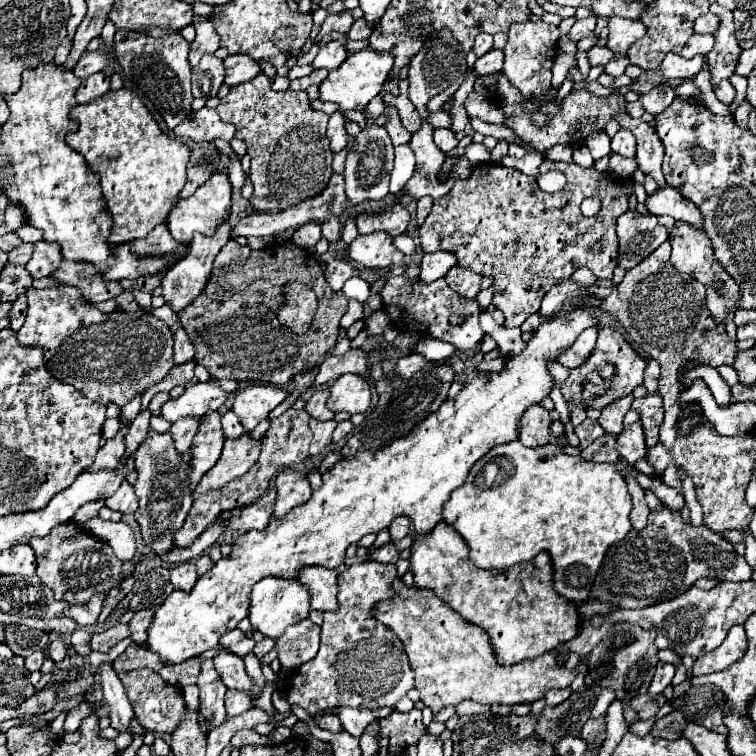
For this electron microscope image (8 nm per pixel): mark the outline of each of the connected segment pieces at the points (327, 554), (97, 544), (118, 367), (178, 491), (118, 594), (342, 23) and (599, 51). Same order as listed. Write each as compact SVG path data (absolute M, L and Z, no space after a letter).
M591 306L585 308L569 308L565 312L557 312L553 318L543 322L527 342L521 354L511 354L503 358L503 368L499 372L481 372L477 374L465 388L455 396L445 400L437 412L429 414L423 422L415 426L407 436L393 440L391 444L379 450L359 450L355 456L343 458L335 464L333 470L323 474L323 484L319 490L313 492L311 500L283 518L271 516L265 530L251 530L237 538L229 556L223 556L207 574L203 574L191 592L175 590L165 604L157 610L155 620L149 630L149 650L165 658L167 662L181 664L189 658L203 654L205 650L217 646L219 638L237 628L237 624L249 616L251 604L251 590L253 586L267 576L297 580L299 570L303 566L323 566L323 568L337 568L345 560L345 550L349 544L359 542L365 534L381 532L389 528L389 524L397 516L405 516L413 522L417 534L429 534L441 520L441 508L447 502L449 494L467 480L471 466L483 458L491 448L497 444L519 440L519 422L523 412L533 406L541 404L551 390L555 388L553 376L549 376L547 362L557 362L557 358L571 348L577 336L589 328L599 326L599 318Z
M75 522L59 524L45 538L33 538L31 548L37 558L37 576L45 586L49 586L57 600L63 602L87 602L95 590L107 590L115 586L119 578L121 560L113 554L111 546L91 536L83 526Z
M59 286L35 290L31 288L27 294L29 310L25 326L17 332L17 340L21 346L41 348L45 358L45 368L57 380L75 386L83 396L103 406L117 404L125 406L137 394L147 392L151 386L161 382L169 370L175 366L173 362L173 332L165 322L155 318L153 314L129 314L129 312L111 312L105 314L89 304L79 288Z
M149 428L145 440L139 444L135 452L135 470L137 470L137 482L135 492L139 496L139 508L135 512L135 520L141 526L141 534L145 544L151 548L153 554L165 554L173 548L171 534L183 526L189 508L193 504L191 488L189 484L189 470L191 464L181 458L181 452L177 452L173 444L171 432L155 432Z
M131 576L131 578L125 578L119 586L111 588L111 592L109 592L109 596L107 596L107 602L103 602L103 610L101 610L99 622L105 622L105 618L113 612L113 608L115 608L115 606L117 606L117 604L131 592L133 584L135 584L135 578Z
M343 10L343 12L339 12L339 14L329 14L329 16L327 16L327 30L321 30L319 36L317 36L317 40L319 40L321 36L333 32L333 30L347 34L347 32L351 30L351 24L353 24L353 22L355 22L355 20L353 20L353 16L351 16L349 10Z
M595 46L587 51L588 59L591 67L605 67L614 53L606 46Z

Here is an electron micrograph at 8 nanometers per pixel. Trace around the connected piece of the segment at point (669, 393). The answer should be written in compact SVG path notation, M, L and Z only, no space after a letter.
M667 240L635 268L627 270L623 282L613 288L611 296L601 306L605 312L619 320L619 324L627 332L627 340L635 348L643 350L645 356L655 358L661 364L659 392L665 404L665 424L661 424L659 442L665 442L667 448L671 448L677 438L675 418L681 410L681 404L677 402L677 396L681 392L677 384L679 366L691 358L709 366L733 364L737 352L735 342L729 340L725 328L715 322L705 306L705 286L669 266L671 250L671 244Z

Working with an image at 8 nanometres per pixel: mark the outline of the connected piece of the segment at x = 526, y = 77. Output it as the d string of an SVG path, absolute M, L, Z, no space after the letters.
M517 22L509 28L509 42L505 46L505 66L503 74L509 82L523 92L523 96L539 96L551 86L551 66L557 54L559 26L547 22Z

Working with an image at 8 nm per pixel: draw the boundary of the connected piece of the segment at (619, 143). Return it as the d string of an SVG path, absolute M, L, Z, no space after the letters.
M619 130L615 134L615 138L611 140L611 150L621 154L621 156L633 158L635 156L635 136L627 130Z

